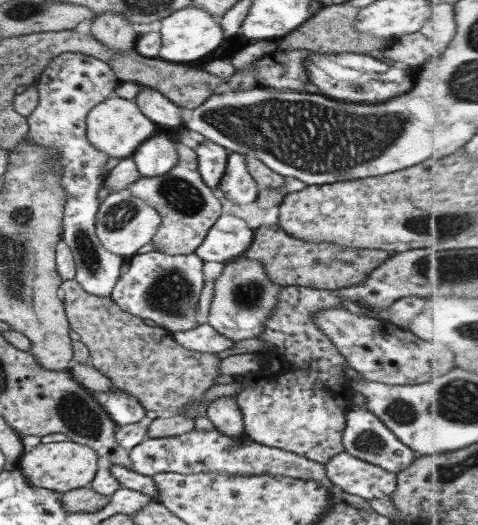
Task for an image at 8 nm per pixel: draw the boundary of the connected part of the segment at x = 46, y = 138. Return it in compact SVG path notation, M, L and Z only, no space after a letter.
M65 51L55 55L41 71L39 78L33 84L32 89L38 93L38 103L31 111L29 116L26 116L28 131L26 138L33 144L52 148L58 154L58 164L61 167L61 178L58 179L65 193L65 200L62 212L62 227L60 240L63 241L72 254L72 259L75 267L75 279L80 287L89 294L98 297L106 297L112 291L113 285L119 278L119 267L121 266L121 257L113 254L102 247L102 244L96 237L94 225L95 213L99 206L99 198L97 192L104 184L105 177L108 171L105 170L105 162L107 156L105 153L98 151L86 139L86 114L98 102L103 102L107 97L112 96L114 90L119 85L118 78L112 71L112 68L105 64L102 60L87 56L77 51Z

